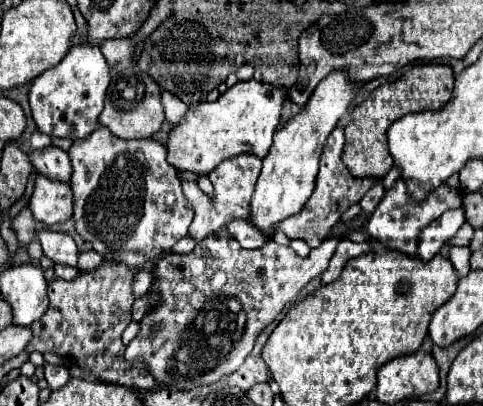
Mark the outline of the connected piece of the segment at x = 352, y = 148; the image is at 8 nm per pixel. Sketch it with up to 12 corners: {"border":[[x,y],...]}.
{"border":[[447,64],[413,66],[349,114],[343,162],[381,180],[387,128],[453,94]]}

